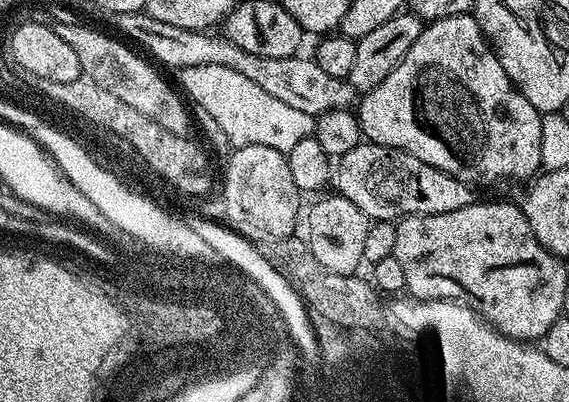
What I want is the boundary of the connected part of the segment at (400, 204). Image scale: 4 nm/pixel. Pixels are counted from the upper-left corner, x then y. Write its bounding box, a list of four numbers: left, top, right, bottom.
[334,143,474,222]

